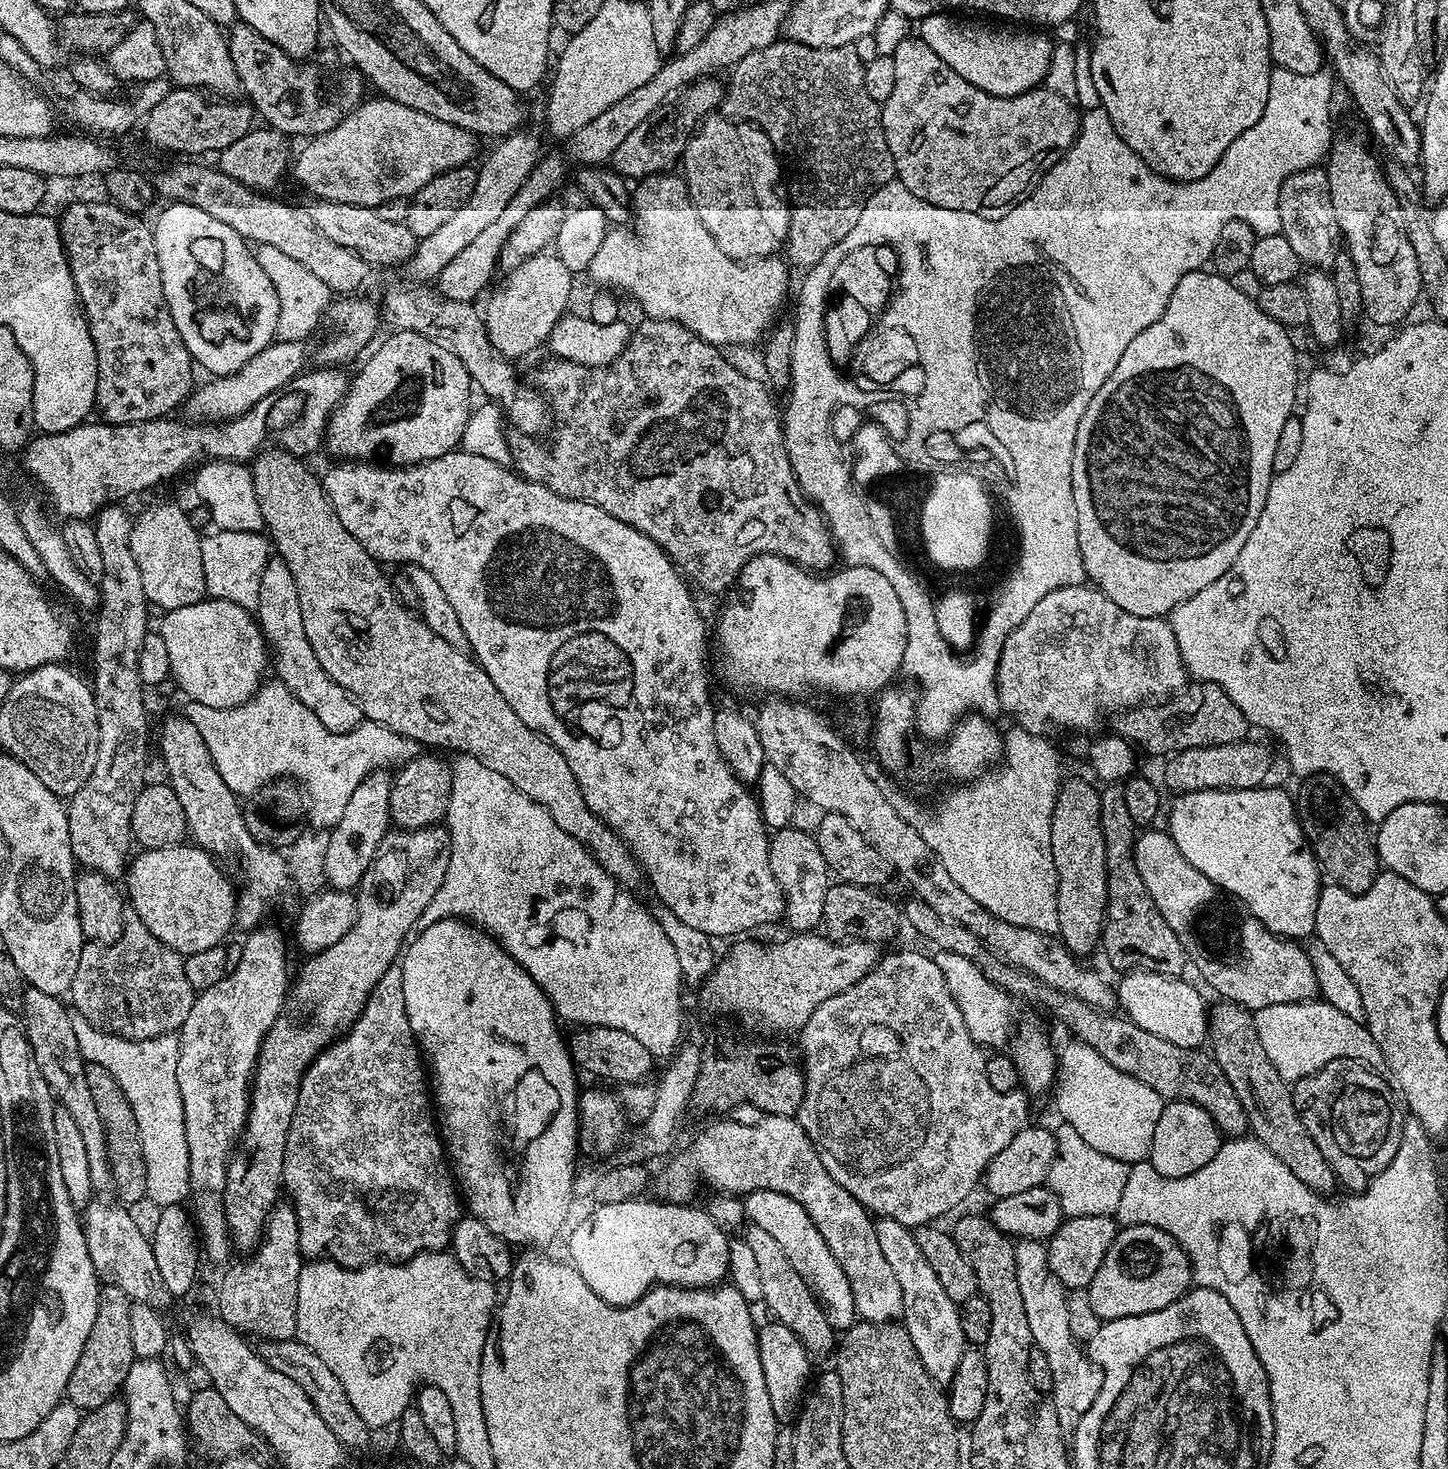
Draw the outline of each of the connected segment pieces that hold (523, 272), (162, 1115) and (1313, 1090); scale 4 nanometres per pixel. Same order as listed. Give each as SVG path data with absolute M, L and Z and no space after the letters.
M541 254L532 256L507 279L482 308L484 335L493 351L504 358L528 356L547 341L555 324L569 311L574 276L555 254Z
M79 1014L72 1016L72 1026L81 1056L89 1065L104 1068L114 1077L134 1110L146 1162L144 1195L147 1203L157 1204L156 1208L160 1210L183 1205L189 1199L192 1187L184 1107L178 1090L179 1035L156 1036L153 1040L123 1040L121 1036L109 1036L92 1027Z
M1335 1060L1314 1075L1295 1081L1292 1100L1302 1126L1333 1169L1361 1168L1365 1177L1371 1178L1386 1170L1398 1154L1406 1116L1393 1085L1379 1071L1371 1072L1359 1064L1356 1060Z

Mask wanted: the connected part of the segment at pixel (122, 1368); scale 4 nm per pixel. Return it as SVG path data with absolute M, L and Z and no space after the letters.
M113 1286L101 1287L94 1330L90 1330L90 1338L86 1338L86 1346L74 1366L74 1374L70 1374L66 1400L74 1407L94 1410L113 1399L123 1389L132 1361L137 1359L130 1334L130 1322L134 1319L132 1308L133 1301L122 1289Z

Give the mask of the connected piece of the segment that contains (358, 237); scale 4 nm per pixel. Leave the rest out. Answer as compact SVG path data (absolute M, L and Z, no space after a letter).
M315 201L308 213L309 221L321 236L330 243L340 245L354 253L365 265L381 264L392 268L395 264L403 265L414 253L414 237L404 224L385 222L378 218L374 208L363 208L353 204L334 203L332 201Z

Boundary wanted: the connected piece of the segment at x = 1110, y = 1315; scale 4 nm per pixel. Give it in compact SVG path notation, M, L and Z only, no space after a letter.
M1129 1224L1117 1231L1098 1274L1088 1284L1086 1295L1101 1322L1162 1310L1181 1300L1193 1287L1192 1264L1180 1243L1169 1232L1149 1224Z

